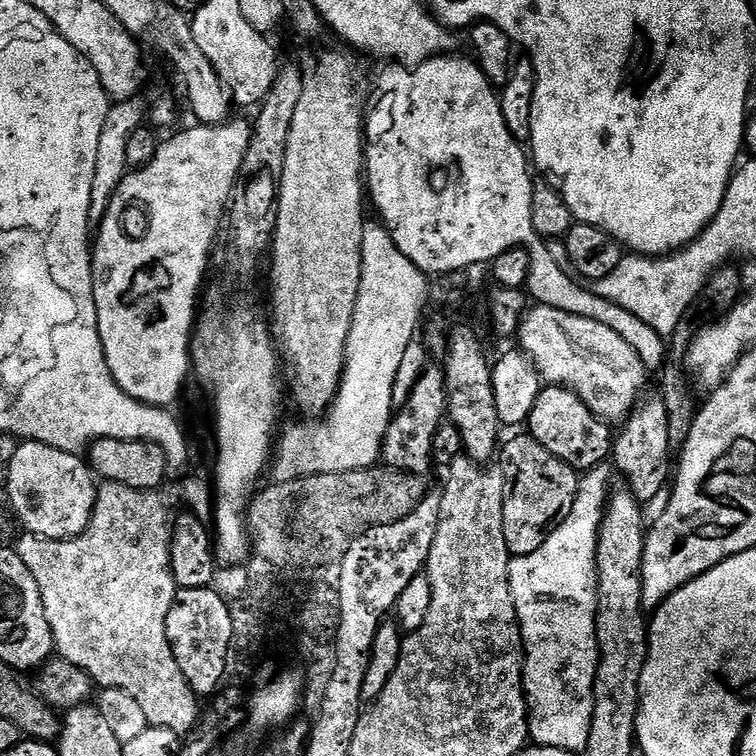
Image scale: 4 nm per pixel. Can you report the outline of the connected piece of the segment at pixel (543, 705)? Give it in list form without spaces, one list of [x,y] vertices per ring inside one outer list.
[[[608,466],[583,473],[578,498],[574,498],[566,522],[562,522],[534,554],[513,556],[508,562],[510,590],[524,639],[524,695],[530,711],[528,734],[533,745],[566,750],[570,754],[582,754],[586,750],[594,718],[594,682],[600,661],[600,647],[596,641],[596,551],[604,510],[613,487],[612,476],[613,469]]]

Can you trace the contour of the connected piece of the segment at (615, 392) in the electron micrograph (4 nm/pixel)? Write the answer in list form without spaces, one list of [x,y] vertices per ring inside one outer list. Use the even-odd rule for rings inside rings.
[[[541,304],[529,307],[524,313],[519,340],[519,347],[532,361],[545,385],[568,388],[578,394],[594,415],[605,422],[627,421],[645,395],[644,387],[650,379],[648,367],[620,335],[602,326],[602,322],[562,314],[562,310]]]

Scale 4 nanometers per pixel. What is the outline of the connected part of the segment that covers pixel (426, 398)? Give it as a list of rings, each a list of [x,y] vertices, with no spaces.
[[[428,366],[418,378],[408,401],[393,415],[380,451],[383,467],[423,478],[428,476],[427,472],[431,468],[434,468],[432,459],[434,434],[446,420],[447,394],[444,371],[445,369],[440,366],[438,368]]]

